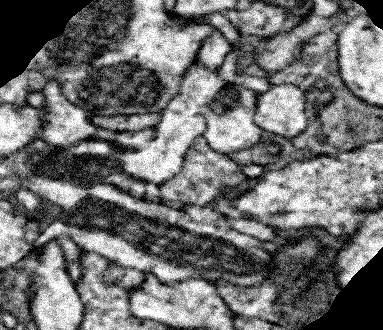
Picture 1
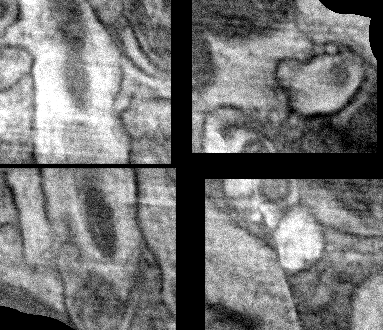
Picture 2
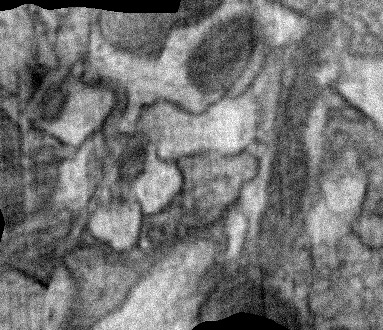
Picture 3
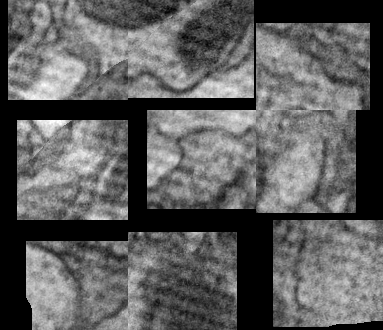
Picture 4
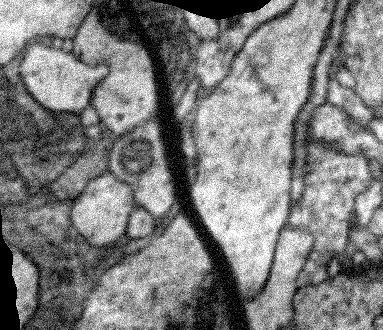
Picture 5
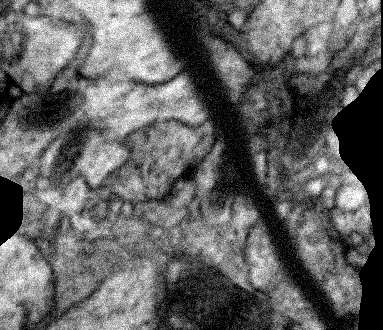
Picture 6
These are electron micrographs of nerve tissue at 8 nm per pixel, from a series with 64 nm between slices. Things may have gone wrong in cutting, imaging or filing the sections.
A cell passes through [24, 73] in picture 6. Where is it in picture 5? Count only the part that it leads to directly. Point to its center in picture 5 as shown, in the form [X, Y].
[60, 81]

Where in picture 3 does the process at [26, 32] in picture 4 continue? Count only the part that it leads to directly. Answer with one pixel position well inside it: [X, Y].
[46, 57]

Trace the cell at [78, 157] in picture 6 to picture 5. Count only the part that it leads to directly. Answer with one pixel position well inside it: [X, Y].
[146, 157]

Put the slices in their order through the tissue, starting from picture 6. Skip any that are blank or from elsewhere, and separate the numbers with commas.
6, 4, 3, 1, 2, 5

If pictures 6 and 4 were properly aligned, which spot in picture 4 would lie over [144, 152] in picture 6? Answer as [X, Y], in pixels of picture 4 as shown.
[194, 158]

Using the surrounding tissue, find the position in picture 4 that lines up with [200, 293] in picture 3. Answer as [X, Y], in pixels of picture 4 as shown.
[154, 294]

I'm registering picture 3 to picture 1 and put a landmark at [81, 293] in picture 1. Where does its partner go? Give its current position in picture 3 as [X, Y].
[372, 131]

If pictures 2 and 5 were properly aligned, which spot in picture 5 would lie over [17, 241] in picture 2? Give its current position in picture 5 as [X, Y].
[300, 298]

